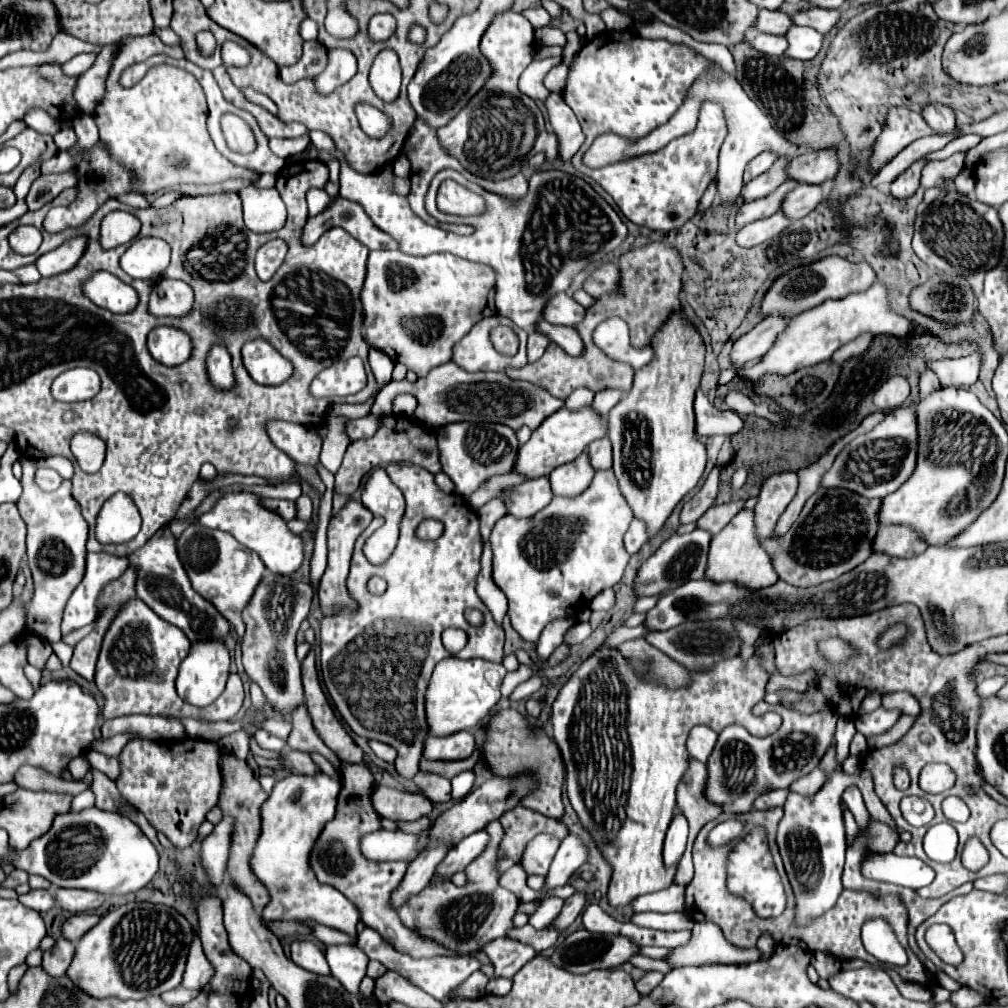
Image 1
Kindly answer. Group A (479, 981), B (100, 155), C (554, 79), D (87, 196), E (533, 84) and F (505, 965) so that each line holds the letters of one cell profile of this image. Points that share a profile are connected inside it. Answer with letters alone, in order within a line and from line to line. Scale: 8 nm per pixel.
A
B D
C
E
F

